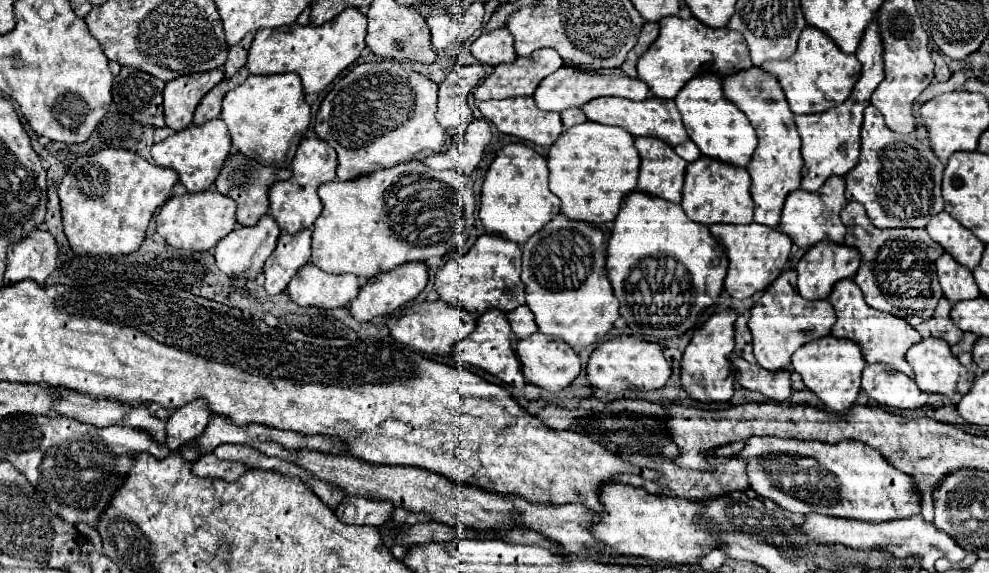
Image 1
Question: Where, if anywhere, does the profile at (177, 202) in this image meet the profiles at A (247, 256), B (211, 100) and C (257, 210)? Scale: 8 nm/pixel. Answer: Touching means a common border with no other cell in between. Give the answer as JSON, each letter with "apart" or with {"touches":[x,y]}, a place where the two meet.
{"A":{"touches":[224,236]},"B":"apart","C":{"touches":[229,198]}}

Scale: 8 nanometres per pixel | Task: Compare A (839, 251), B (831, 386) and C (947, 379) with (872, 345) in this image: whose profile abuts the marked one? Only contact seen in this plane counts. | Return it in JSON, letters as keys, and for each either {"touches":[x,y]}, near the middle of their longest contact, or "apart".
{"A":{"touches":[838,282]},"B":{"touches":[853,342]},"C":{"touches":[905,356]}}

